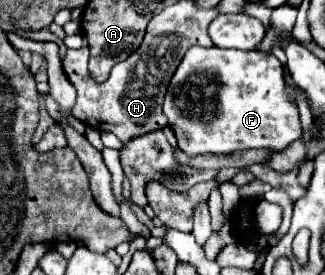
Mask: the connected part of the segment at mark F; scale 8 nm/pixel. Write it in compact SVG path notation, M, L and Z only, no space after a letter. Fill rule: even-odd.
M219 47L187 49L165 93L163 113L175 131L179 147L187 155L263 147L281 151L301 137L299 111L285 93L281 61L261 51Z

